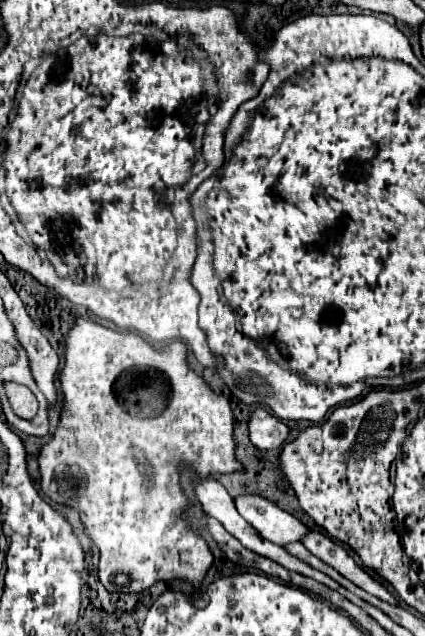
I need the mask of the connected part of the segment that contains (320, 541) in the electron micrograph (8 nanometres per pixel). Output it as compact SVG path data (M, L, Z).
M311 531L309 537L305 537L303 545L321 561L325 561L327 565L331 565L333 569L337 569L343 577L347 577L349 581L357 583L361 589L365 589L367 593L391 603L391 605L399 605L397 599L385 589L383 583L379 583L375 577L371 577L363 567L359 567L355 563L355 559L345 551L345 547L329 537L325 537L323 533Z

